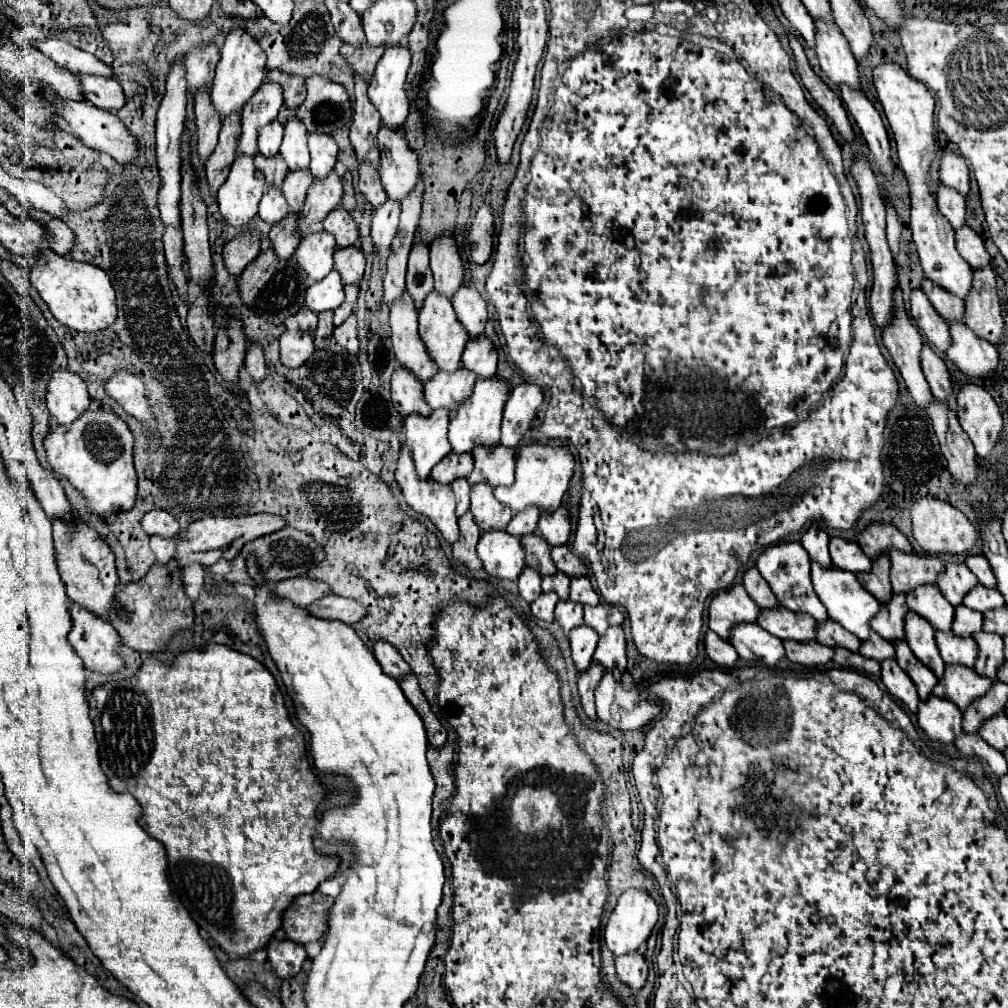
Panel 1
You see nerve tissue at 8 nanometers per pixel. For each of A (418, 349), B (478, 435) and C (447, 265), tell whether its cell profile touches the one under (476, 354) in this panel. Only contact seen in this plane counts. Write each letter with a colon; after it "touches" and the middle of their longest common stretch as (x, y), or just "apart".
A: apart
B: touches (486, 377)
C: apart

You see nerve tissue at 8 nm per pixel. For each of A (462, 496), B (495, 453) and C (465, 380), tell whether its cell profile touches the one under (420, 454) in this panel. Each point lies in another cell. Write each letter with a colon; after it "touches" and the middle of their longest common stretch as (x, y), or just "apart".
A: apart
B: apart
C: touches (443, 407)

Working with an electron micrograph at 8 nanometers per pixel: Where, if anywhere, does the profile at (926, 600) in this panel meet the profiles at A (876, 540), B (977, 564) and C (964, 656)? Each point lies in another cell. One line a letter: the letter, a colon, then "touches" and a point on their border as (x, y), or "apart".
A: apart
B: apart
C: touches (942, 629)

